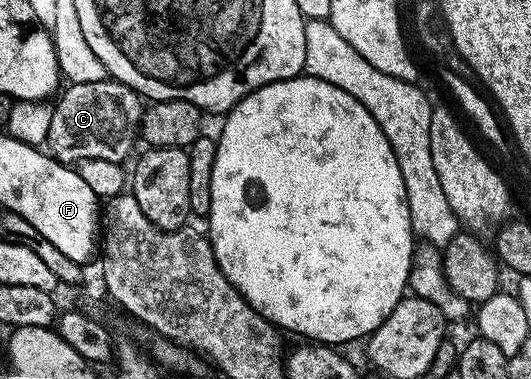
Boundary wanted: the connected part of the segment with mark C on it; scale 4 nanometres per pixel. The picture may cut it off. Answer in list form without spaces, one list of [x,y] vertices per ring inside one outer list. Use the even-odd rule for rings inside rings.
[[[114,80],[70,83],[62,91],[63,99],[54,103],[53,120],[45,143],[51,157],[59,162],[78,164],[85,160],[113,160],[120,164],[132,157],[131,149],[141,130],[144,103],[140,95]],[[131,154],[131,155],[130,155]]]

